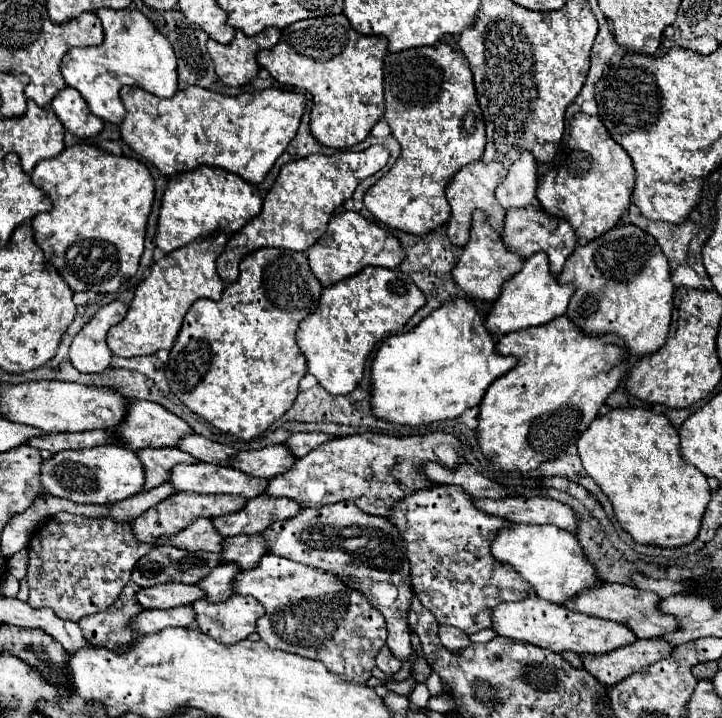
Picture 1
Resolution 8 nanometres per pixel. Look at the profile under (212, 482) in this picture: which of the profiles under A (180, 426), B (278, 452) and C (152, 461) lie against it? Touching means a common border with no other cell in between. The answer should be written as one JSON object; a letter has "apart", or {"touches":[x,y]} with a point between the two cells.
{"A":"apart","B":{"touches":[247,474]},"C":{"touches":[176,464]}}

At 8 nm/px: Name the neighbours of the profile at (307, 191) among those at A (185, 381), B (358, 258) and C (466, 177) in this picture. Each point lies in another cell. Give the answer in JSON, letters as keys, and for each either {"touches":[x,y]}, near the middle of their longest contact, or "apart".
{"A":{"touches":[257,250]},"B":{"touches":[322,234]},"C":"apart"}

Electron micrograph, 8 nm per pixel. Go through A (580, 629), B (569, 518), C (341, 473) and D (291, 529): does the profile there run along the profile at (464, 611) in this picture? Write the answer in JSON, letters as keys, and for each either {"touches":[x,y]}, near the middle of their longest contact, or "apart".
{"A":{"touches":[507,601]},"B":{"touches":[485,512]},"C":{"touches":[405,495]},"D":{"touches":[404,547]}}

